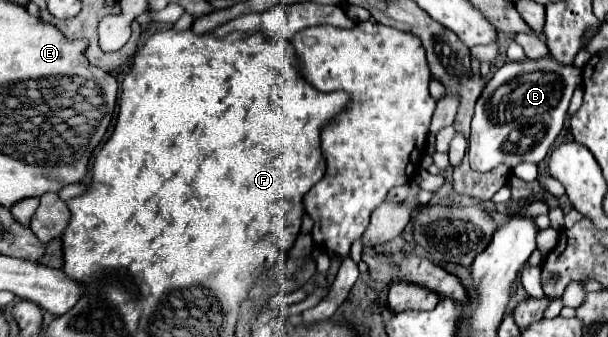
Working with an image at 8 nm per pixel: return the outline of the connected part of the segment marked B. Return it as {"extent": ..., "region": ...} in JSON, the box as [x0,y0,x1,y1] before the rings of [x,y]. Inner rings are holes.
{"extent":[467,55,581,173],"region":[[[551,55],[505,63],[497,69],[475,103],[467,147],[471,169],[487,173],[499,165],[513,169],[519,163],[541,163],[563,129],[567,107],[577,85],[581,85],[581,69],[559,65]]]}

